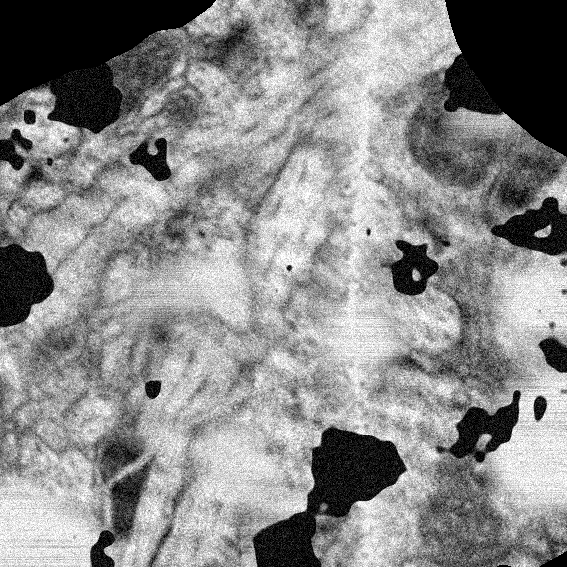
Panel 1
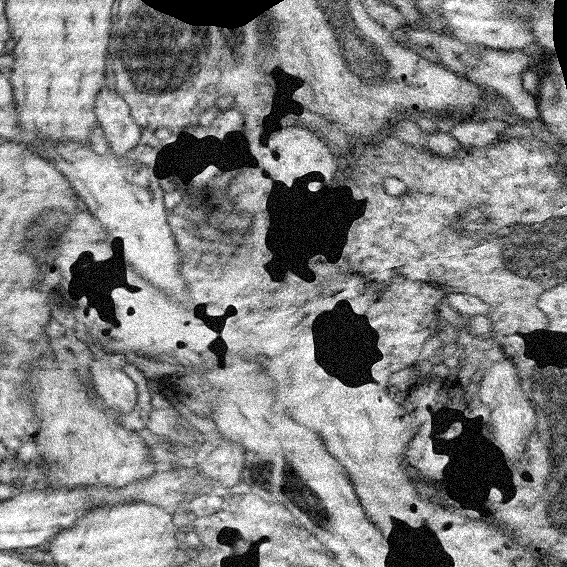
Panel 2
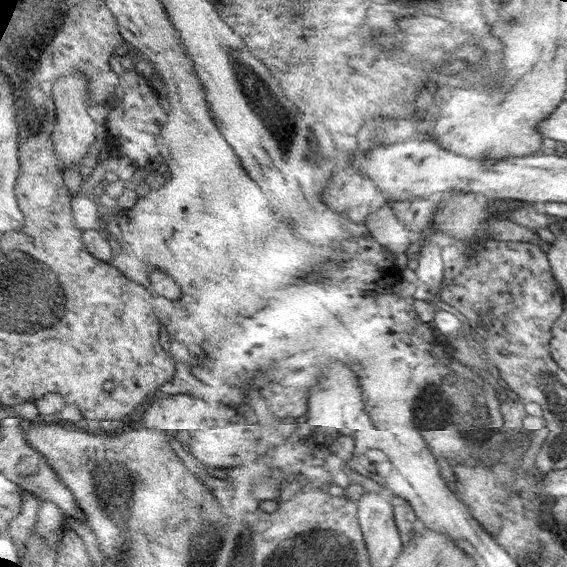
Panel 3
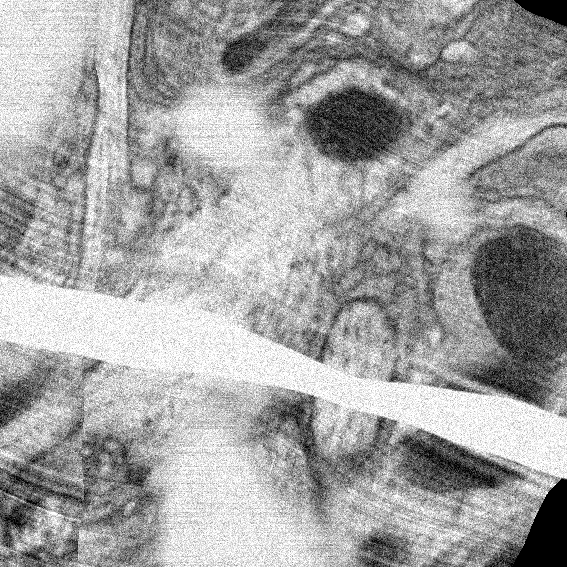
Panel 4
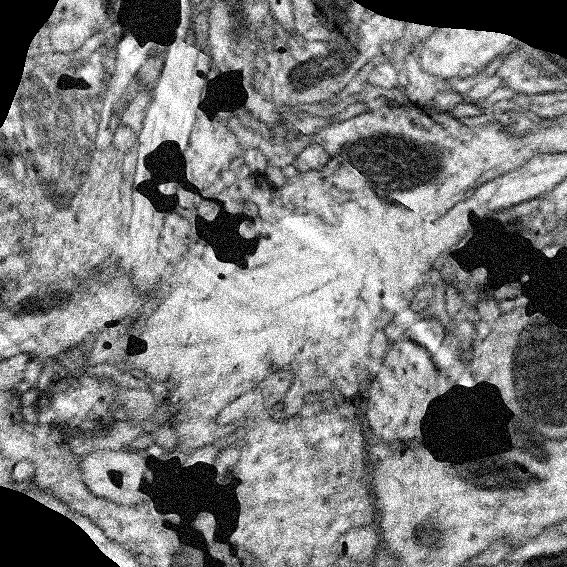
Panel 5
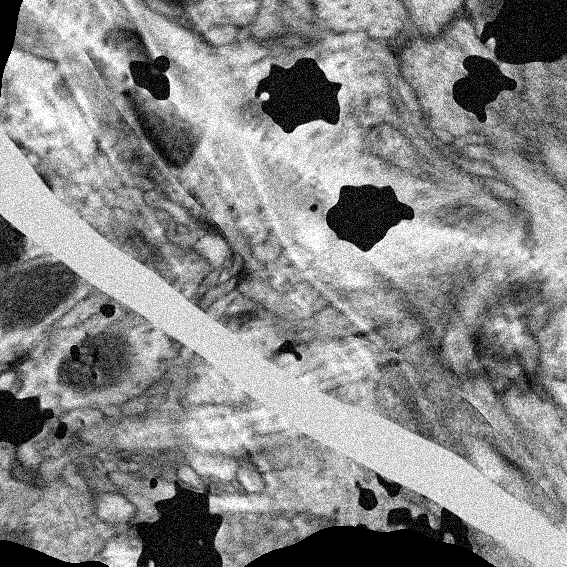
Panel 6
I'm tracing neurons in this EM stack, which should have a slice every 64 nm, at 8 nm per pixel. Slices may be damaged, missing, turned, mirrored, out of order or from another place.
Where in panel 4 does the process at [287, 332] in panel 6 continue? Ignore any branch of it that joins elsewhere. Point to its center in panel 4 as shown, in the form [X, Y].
[153, 124]

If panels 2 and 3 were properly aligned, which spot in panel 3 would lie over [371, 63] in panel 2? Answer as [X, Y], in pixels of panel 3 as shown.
[106, 485]

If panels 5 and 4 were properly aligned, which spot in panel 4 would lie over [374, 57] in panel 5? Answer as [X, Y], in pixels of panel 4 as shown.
[339, 7]

